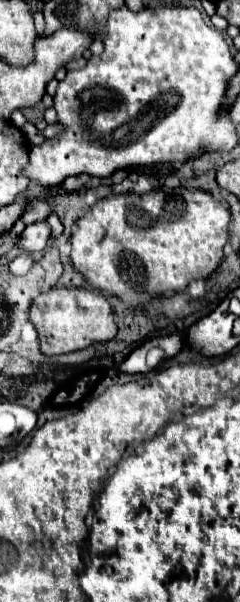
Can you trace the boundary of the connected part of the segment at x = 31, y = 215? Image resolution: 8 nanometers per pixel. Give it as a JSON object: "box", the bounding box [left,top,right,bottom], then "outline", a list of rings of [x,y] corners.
{"box":[22,200,54,224],"outline":[[[34,200],[34,202],[30,202],[30,204],[26,206],[26,212],[24,212],[22,220],[24,220],[26,224],[42,222],[42,220],[46,220],[52,212],[54,212],[54,206],[52,206],[52,204],[48,204],[46,200]]]}

